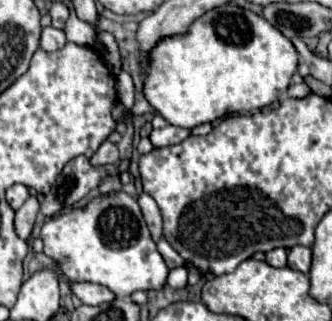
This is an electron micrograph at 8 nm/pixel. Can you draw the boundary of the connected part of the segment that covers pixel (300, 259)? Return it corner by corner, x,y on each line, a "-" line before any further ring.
294,246
288,250
288,266
300,272
308,272
310,270
310,262
312,262
312,250
306,246

